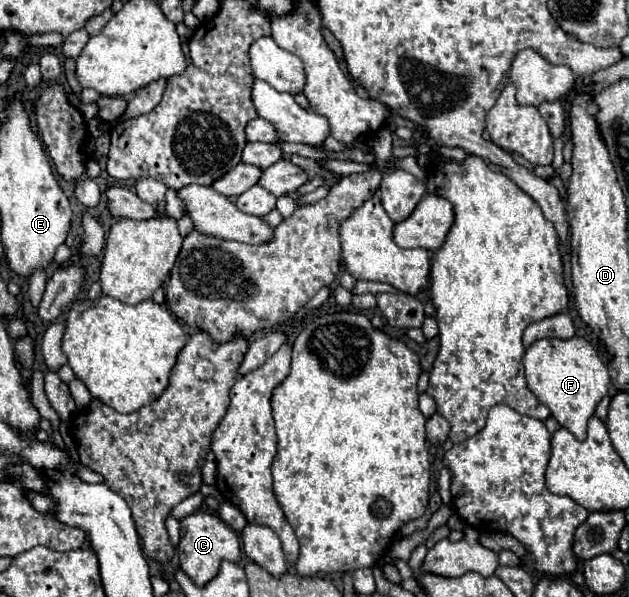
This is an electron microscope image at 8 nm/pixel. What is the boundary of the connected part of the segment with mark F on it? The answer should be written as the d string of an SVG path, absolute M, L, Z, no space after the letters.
M582 337L540 339L526 349L522 363L530 391L552 411L552 417L564 429L576 435L576 439L584 441L586 423L594 415L600 399L608 393L610 385L610 373L600 353Z

